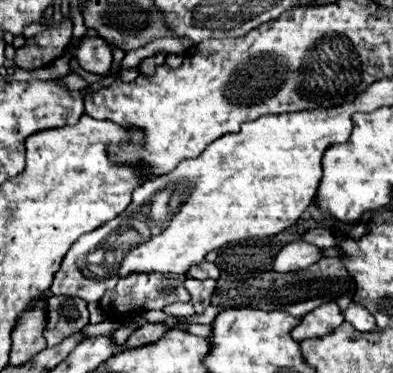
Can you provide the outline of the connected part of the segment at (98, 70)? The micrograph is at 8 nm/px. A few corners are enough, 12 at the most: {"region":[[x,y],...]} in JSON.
{"region":[[84,35],[74,57],[84,71],[104,75],[112,47],[102,37]]}

